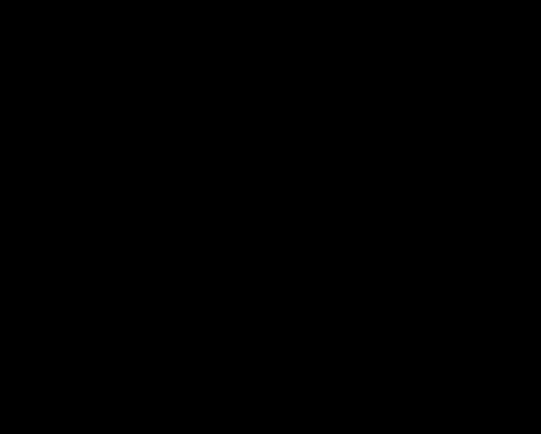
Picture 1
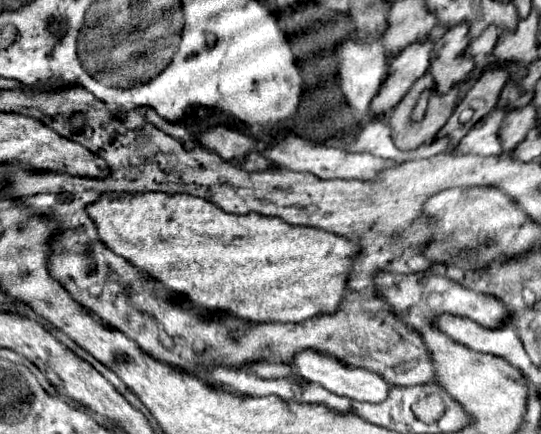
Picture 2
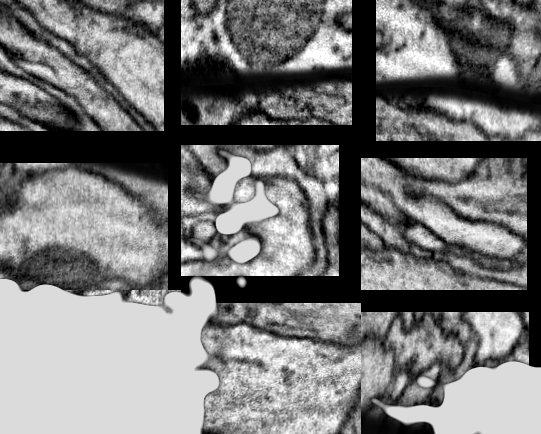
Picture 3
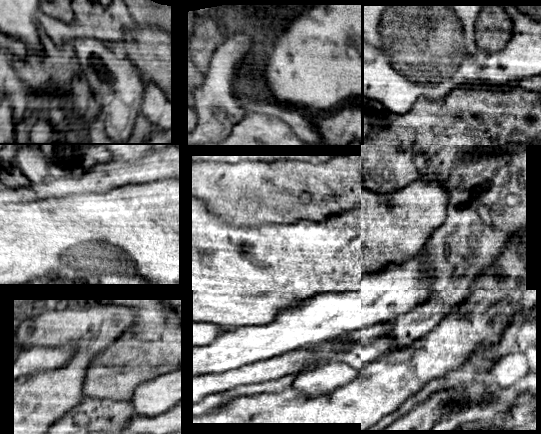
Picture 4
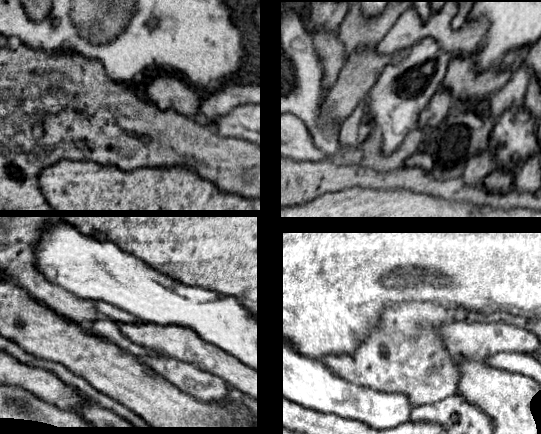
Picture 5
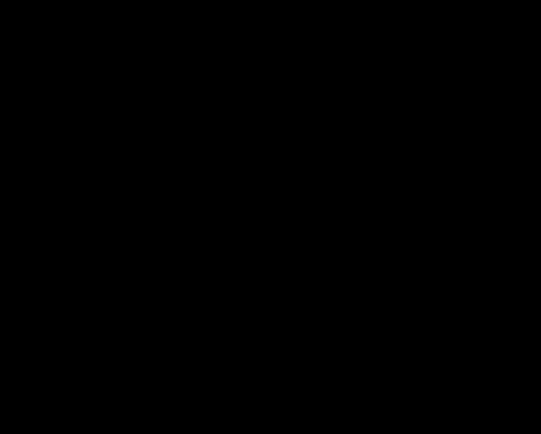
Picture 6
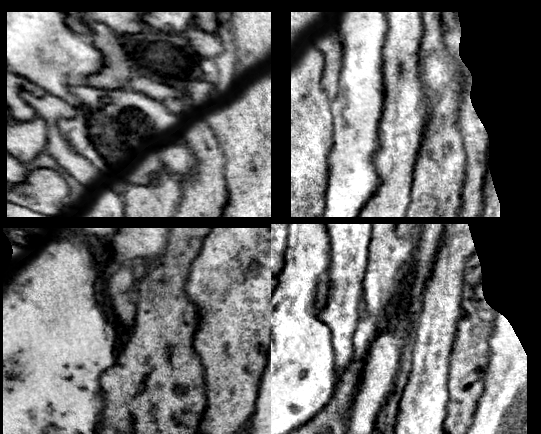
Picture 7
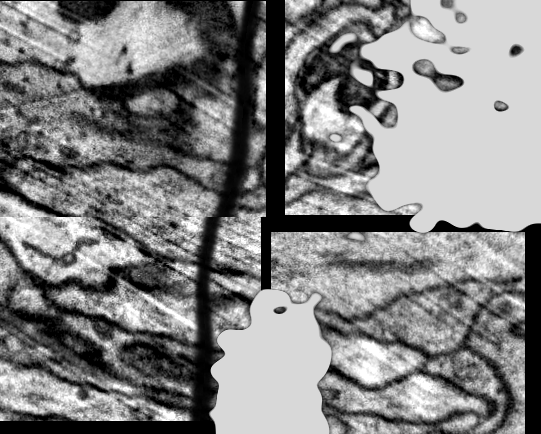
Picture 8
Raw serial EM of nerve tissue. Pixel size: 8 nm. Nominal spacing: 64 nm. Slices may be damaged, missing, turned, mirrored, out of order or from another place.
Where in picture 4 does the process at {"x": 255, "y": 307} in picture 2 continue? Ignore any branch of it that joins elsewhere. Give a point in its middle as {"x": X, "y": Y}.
{"x": 230, "y": 289}

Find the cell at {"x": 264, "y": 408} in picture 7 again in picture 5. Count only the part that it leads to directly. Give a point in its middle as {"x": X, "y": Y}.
{"x": 92, "y": 269}

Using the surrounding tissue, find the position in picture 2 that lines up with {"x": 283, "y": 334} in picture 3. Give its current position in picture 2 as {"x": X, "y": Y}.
{"x": 293, "y": 217}

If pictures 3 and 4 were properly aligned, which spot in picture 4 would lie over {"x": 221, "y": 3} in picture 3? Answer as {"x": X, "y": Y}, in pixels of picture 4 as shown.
{"x": 476, "y": 40}

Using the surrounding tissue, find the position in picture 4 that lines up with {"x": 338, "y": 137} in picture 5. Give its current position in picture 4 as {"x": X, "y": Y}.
{"x": 202, "y": 131}

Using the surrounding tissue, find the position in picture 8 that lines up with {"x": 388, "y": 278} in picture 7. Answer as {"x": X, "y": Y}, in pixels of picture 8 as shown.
{"x": 159, "y": 368}

